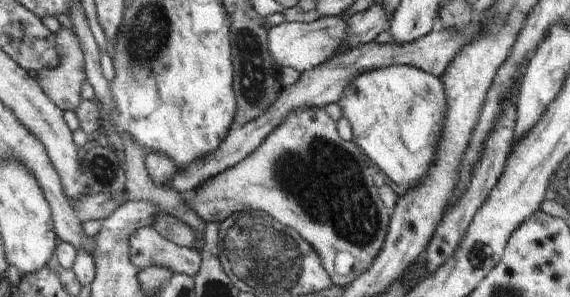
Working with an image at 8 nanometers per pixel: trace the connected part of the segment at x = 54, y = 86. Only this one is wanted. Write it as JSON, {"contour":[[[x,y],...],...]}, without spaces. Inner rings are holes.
{"contour":[[[61,26],[56,36],[56,52],[58,52],[59,64],[57,68],[44,68],[38,71],[37,84],[40,89],[52,100],[52,103],[60,108],[60,111],[76,111],[83,98],[80,95],[82,82],[86,80],[84,72],[85,60],[73,30]]]}

